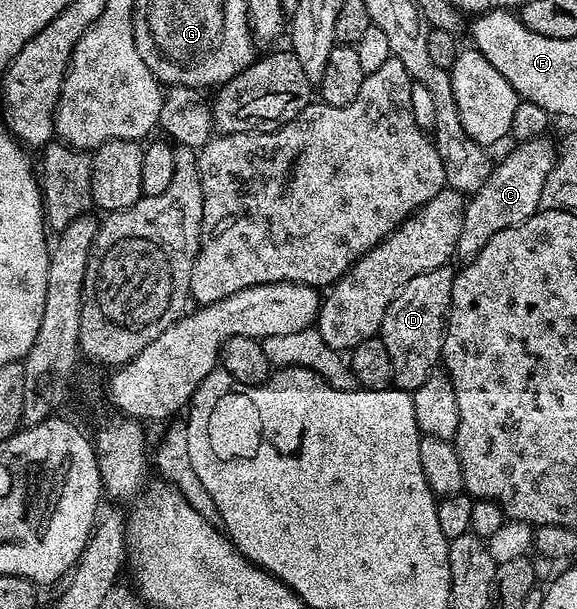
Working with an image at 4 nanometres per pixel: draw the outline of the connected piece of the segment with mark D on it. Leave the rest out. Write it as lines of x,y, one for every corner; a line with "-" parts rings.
451,265
434,268
434,272
426,272
410,280
410,284
406,284
400,291
400,295
388,305
388,311
384,313
384,319
380,321
378,337
386,344
386,352
390,352
390,364
394,364
392,380
397,390
409,392
417,390
434,373
441,361
446,319
452,305
452,285
456,283
456,274
452,269

